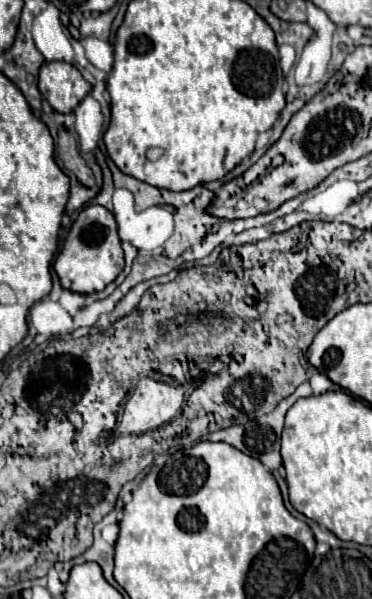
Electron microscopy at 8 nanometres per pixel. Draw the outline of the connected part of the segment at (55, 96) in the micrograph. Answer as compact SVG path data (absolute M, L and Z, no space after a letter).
M45 62L39 70L39 92L61 114L69 114L91 92L91 84L69 62Z

